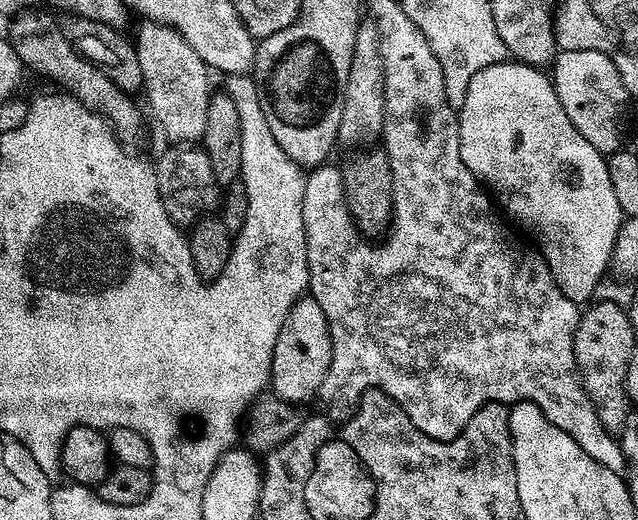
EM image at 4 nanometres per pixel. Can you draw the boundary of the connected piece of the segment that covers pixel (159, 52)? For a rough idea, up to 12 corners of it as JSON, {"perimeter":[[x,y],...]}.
{"perimeter":[[143,21],[142,94],[179,145],[205,133],[213,94],[193,45]]}

